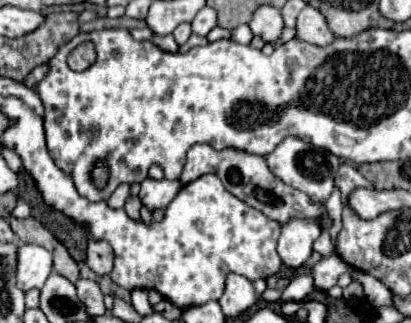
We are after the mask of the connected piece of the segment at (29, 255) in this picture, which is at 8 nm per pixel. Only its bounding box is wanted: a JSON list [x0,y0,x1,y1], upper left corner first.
[17,245,53,291]

